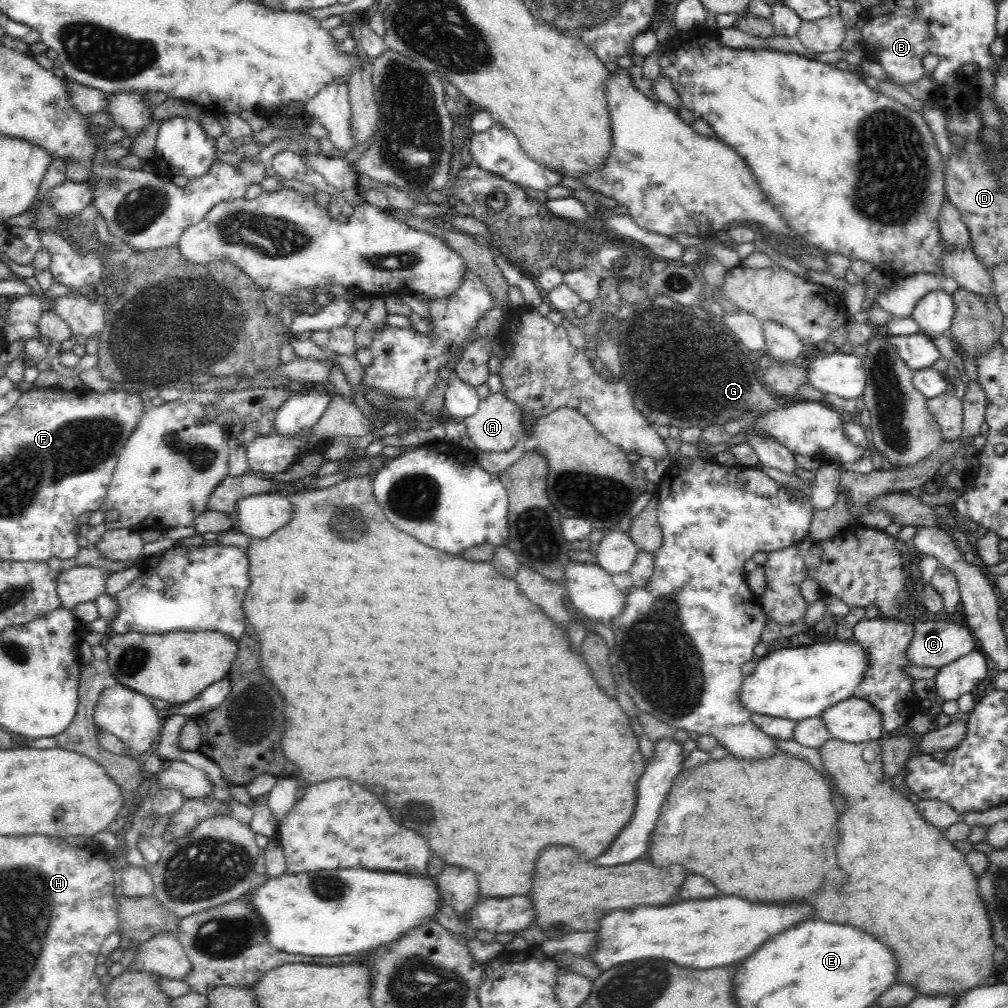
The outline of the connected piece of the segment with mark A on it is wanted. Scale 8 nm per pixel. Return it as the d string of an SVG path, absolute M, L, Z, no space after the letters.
M501 394L481 400L478 410L465 418L467 436L480 452L501 453L514 449L521 435L522 409Z

